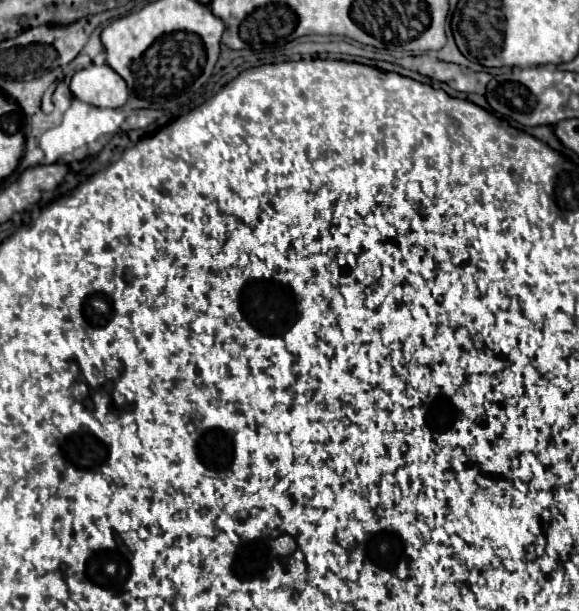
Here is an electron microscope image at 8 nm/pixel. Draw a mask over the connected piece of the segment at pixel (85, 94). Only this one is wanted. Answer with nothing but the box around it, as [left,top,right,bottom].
[70,65,128,107]

